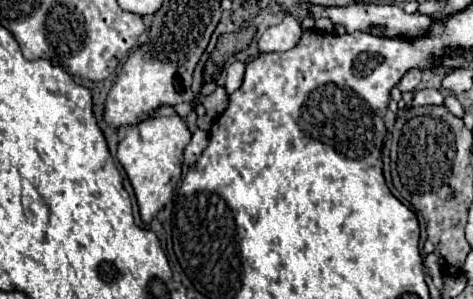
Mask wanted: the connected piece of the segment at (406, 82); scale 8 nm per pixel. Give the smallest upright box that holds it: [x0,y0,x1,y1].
[397,68,421,93]

